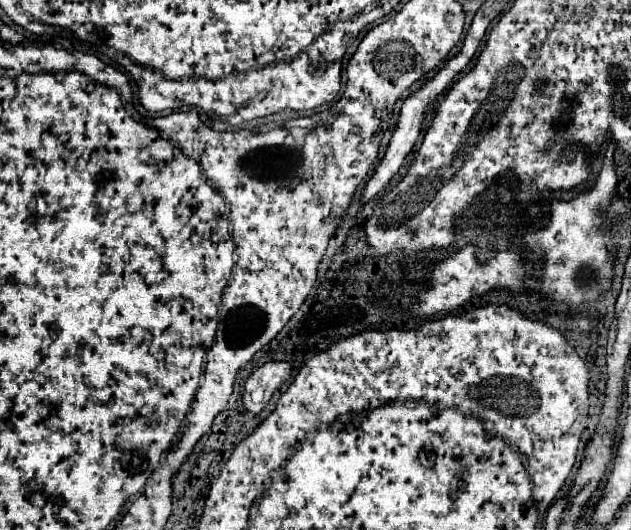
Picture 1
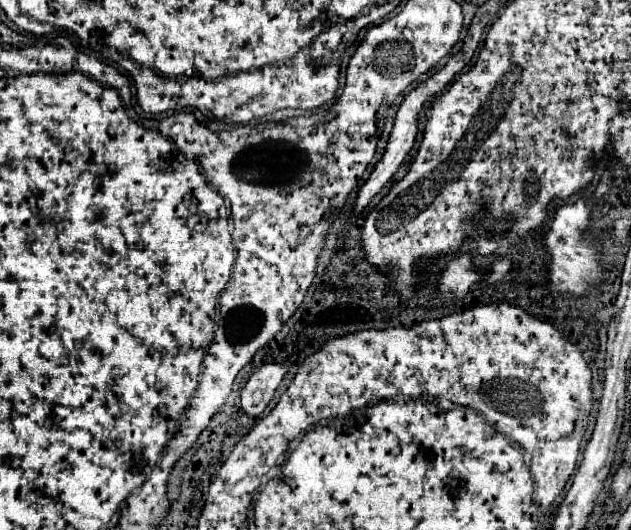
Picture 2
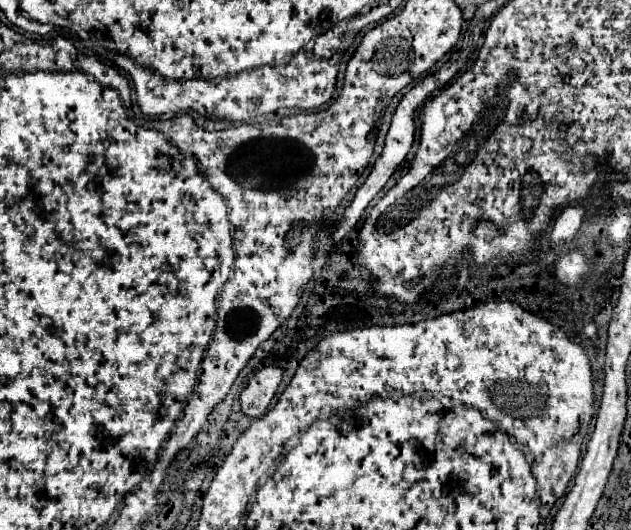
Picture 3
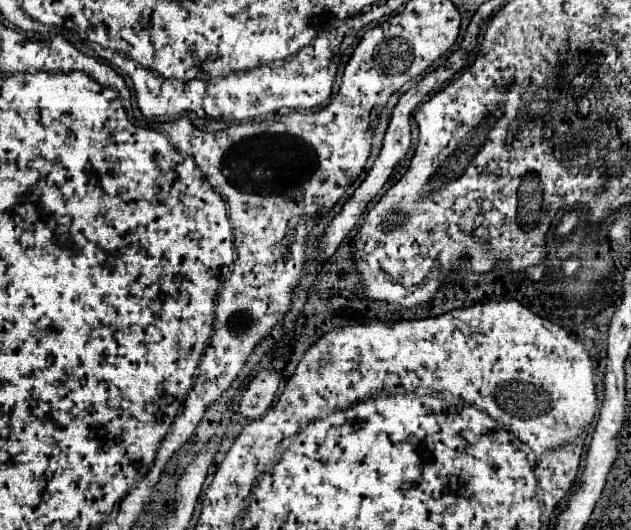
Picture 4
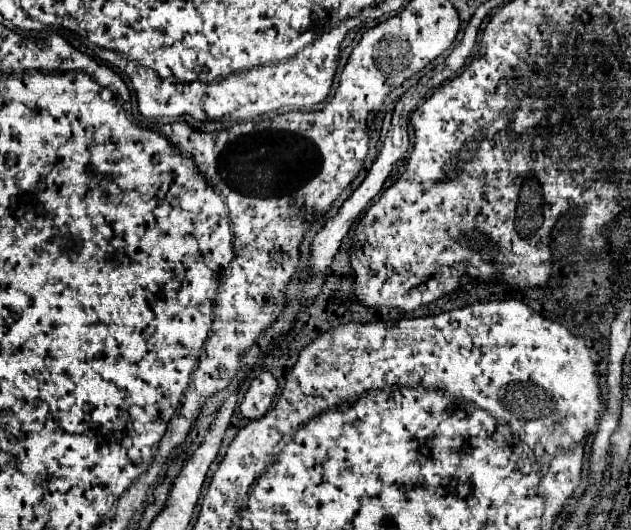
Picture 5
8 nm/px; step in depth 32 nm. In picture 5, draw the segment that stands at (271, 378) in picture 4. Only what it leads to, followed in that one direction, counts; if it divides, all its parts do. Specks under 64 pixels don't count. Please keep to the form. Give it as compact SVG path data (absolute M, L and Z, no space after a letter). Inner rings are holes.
M262 372L258 378L252 380L248 392L244 394L244 402L240 404L240 414L250 420L262 418L274 402L276 388L278 382L274 380L274 376L270 372Z

